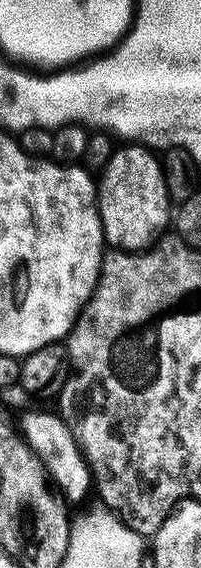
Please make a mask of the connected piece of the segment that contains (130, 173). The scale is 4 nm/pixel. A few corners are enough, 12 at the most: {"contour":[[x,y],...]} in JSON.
{"contour":[[114,148],[99,173],[106,246],[149,248],[171,225],[158,154]]}

